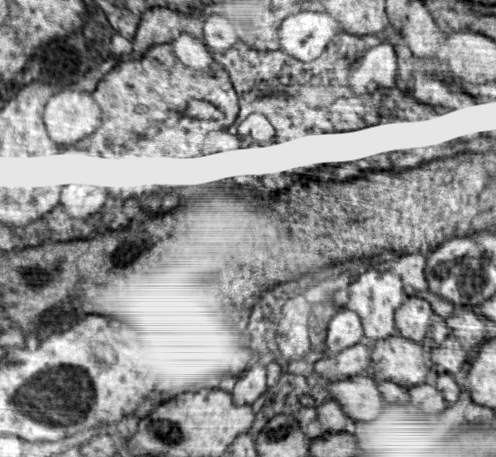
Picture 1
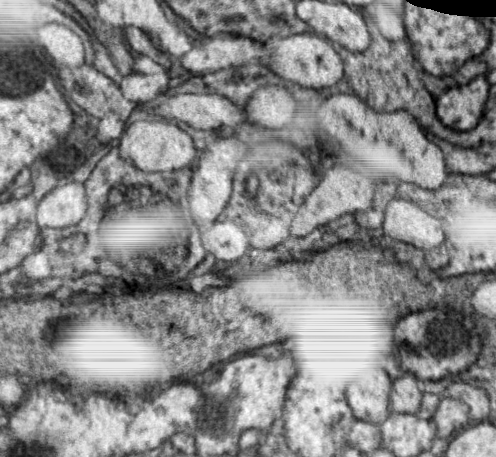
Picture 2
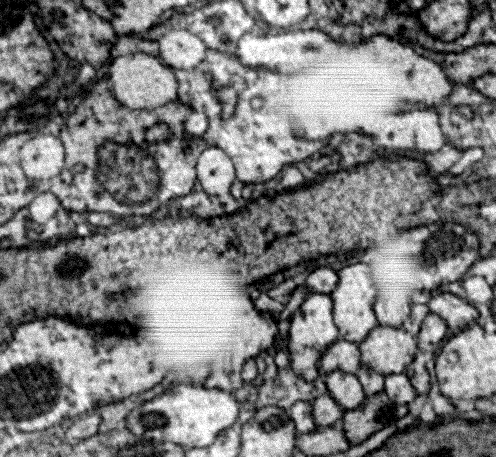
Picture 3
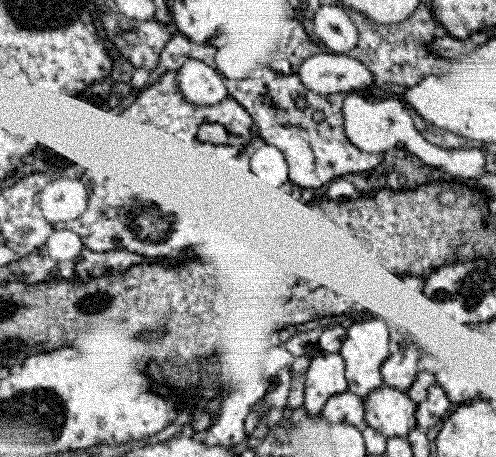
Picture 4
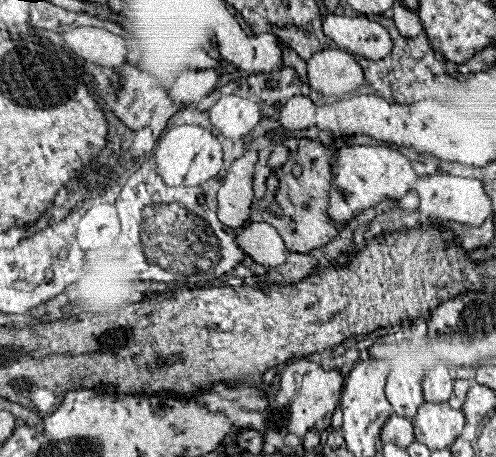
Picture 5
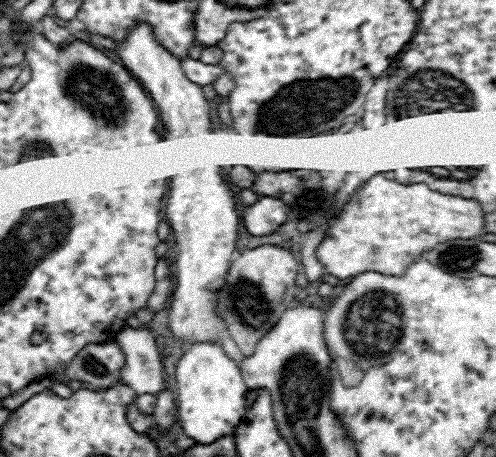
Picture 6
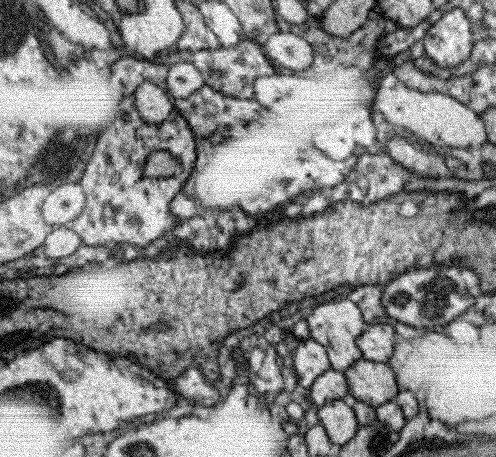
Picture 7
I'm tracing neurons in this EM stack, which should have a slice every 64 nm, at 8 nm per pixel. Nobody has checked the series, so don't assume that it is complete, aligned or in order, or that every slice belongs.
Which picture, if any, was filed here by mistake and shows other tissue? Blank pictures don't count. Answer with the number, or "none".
6

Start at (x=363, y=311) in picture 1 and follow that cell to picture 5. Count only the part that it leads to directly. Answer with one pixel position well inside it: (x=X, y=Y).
(x=405, y=389)

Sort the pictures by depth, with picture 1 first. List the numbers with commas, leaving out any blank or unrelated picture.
1, 7, 4, 3, 5, 2

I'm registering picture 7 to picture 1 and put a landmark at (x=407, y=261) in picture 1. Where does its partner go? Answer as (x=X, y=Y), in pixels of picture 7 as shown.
(x=363, y=291)

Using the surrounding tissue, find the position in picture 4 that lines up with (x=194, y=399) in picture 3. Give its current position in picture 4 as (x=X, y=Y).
(x=192, y=455)

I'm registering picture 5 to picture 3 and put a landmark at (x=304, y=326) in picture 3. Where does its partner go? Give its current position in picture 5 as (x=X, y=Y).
(x=358, y=396)

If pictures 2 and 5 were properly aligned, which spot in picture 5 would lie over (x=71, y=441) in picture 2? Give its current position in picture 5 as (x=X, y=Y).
(x=110, y=446)

